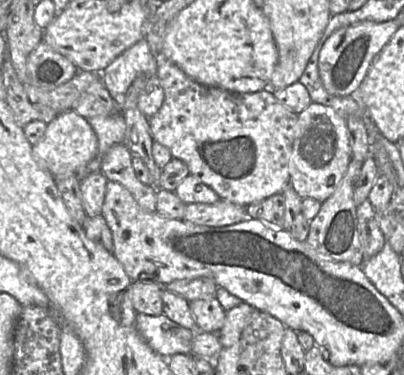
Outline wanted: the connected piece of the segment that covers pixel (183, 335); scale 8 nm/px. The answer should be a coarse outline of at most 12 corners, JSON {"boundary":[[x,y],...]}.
{"boundary":[[137,313],[135,326],[165,358],[192,352],[194,331],[164,314]]}

